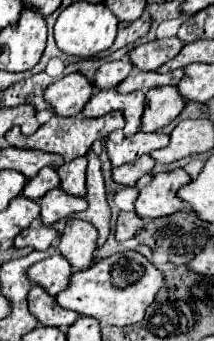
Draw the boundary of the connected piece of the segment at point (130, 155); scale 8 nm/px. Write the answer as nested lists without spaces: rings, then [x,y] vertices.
[[[136,132],[132,138],[124,138],[124,142],[120,144],[114,144],[108,140],[106,150],[112,166],[122,166],[138,160],[144,154],[150,154],[152,150],[164,148],[168,142],[170,142],[170,136],[162,132]]]

